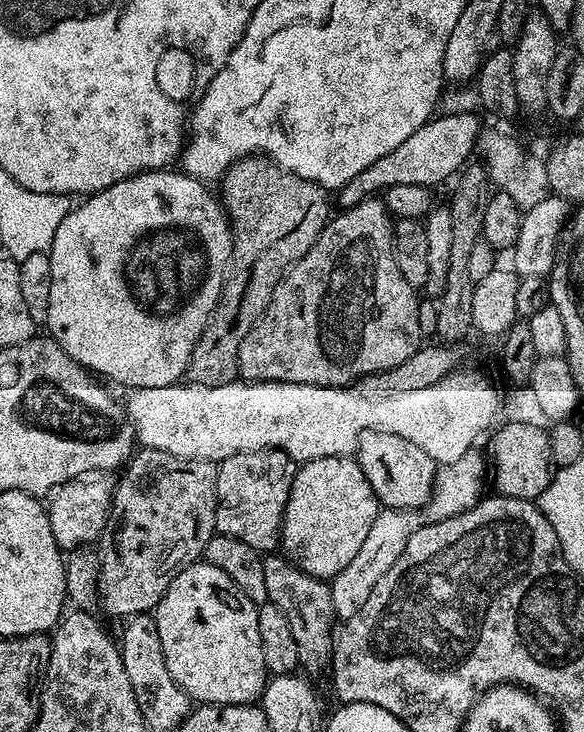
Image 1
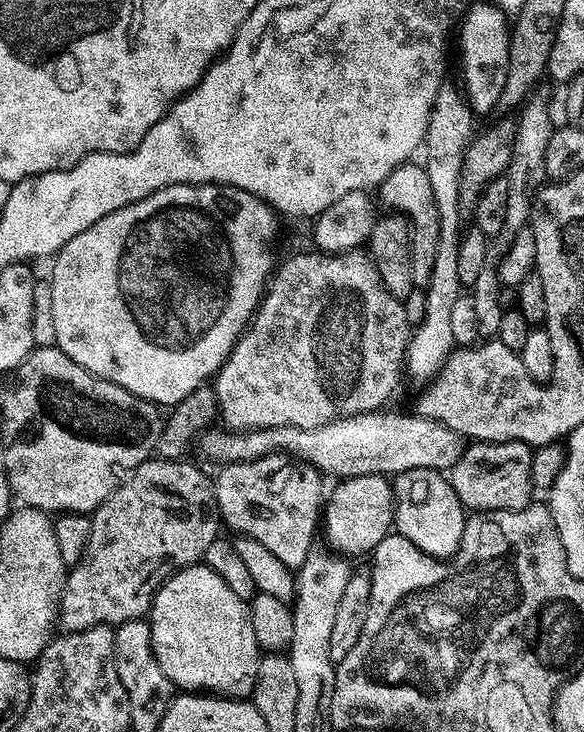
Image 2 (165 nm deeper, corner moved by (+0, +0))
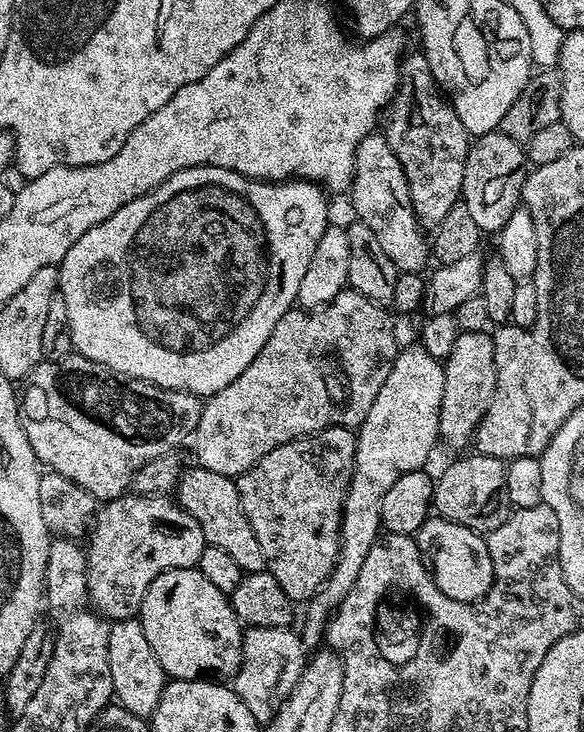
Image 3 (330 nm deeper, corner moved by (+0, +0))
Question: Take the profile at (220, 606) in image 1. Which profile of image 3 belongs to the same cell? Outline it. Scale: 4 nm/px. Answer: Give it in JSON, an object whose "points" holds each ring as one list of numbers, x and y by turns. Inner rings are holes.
{"points":[[199,567,175,568,158,574,142,598,138,619,142,630,146,630,150,650,162,662,165,677,232,678,240,668,244,645,240,619,234,614,231,599,212,585]]}

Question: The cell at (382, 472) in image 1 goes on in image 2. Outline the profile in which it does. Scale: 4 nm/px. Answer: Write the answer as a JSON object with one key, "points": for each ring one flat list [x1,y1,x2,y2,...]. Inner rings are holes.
{"points":[[415,468,401,472,394,480,394,495,394,528,399,535,410,538,410,542,414,542,418,550,435,560,444,562,459,553,466,509,458,494,454,494,451,479,443,471,435,468]]}

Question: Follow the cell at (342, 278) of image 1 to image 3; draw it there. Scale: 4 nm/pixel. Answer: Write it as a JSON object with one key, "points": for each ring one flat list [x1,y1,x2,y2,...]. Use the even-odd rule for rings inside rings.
{"points":[[343,290,319,310,293,310,282,314,278,326,274,326,270,338,266,338,266,346,262,346,262,350,258,350,254,362,250,362,250,366,246,366,246,370,242,370,242,374,238,374,238,378,234,378,234,382,230,382,230,386,218,390,203,401,198,426,190,440,192,452,196,455,195,463,206,470,214,470,214,474,226,474,235,478,253,468,262,458,266,458,266,454,270,454,270,450,288,444,291,440,311,436,327,428,355,429,360,425,366,418,366,414,370,414,370,406,374,406,374,398,378,398,378,390,382,390,382,382,386,382,386,374,390,374,398,351,396,332,392,329,391,322,388,321,389,313,387,311,384,313,384,311,385,309,381,305,375,304,373,300,367,300,362,294]]}

